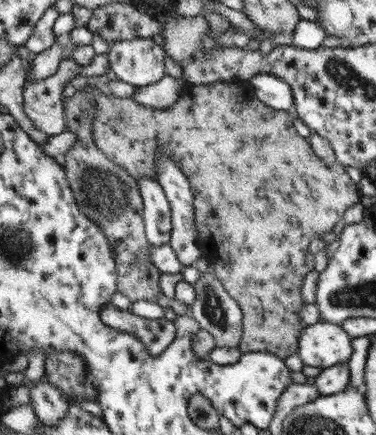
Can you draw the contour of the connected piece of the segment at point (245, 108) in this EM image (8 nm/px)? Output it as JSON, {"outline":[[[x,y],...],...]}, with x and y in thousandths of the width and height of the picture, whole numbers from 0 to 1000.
{"outline":[[[622,182],[596,189],[580,186],[569,191],[548,191],[543,195],[508,195],[463,241],[444,253],[383,255],[378,239],[362,234],[356,225],[287,221],[266,211],[255,198],[226,193],[218,186],[207,189],[213,207],[223,209],[229,232],[247,241],[261,271],[261,292],[250,292],[250,301],[261,301],[261,340],[269,347],[282,347],[282,356],[293,356],[293,366],[303,375],[324,375],[335,393],[356,393],[356,411],[372,407],[399,407],[383,393],[415,393],[415,368],[383,366],[383,315],[388,306],[410,306],[415,301],[415,329],[420,345],[441,352],[455,361],[457,370],[495,393],[495,402],[505,402],[505,421],[516,421],[516,457],[527,457],[527,494],[521,494],[521,513],[527,515],[527,538],[537,540],[537,554],[564,554],[564,559],[543,559],[537,572],[559,586],[564,605],[569,605],[569,628],[588,644],[596,664],[612,676],[638,703],[646,720],[646,766],[644,782],[633,802],[644,814],[707,807],[723,809],[726,816],[761,828],[766,821],[790,814],[798,798],[798,759],[811,752],[811,738],[803,736],[801,710],[811,701],[811,683],[803,671],[803,657],[811,651],[811,637],[835,616],[838,586],[824,582],[822,563],[830,552],[851,545],[851,536],[872,536],[899,508],[912,503],[915,490],[926,476],[936,476],[955,464],[957,437],[955,425],[926,405],[923,384],[910,375],[888,375],[883,382],[870,382],[830,345],[822,320],[803,315],[782,294],[779,255],[739,255],[713,246],[697,230],[686,228],[678,216],[673,193],[660,184]]]}

